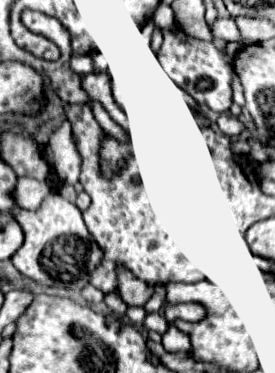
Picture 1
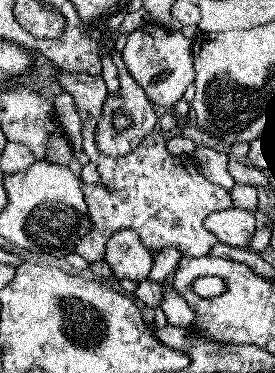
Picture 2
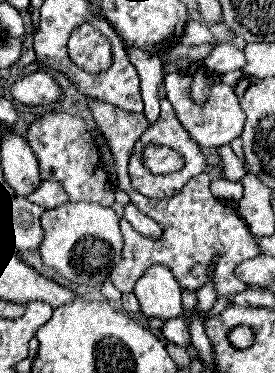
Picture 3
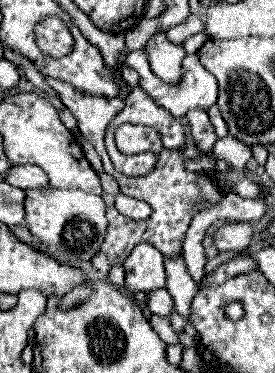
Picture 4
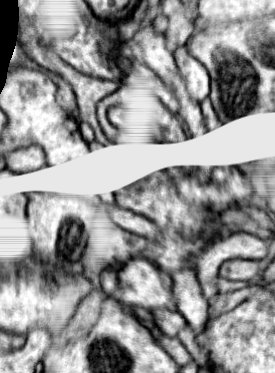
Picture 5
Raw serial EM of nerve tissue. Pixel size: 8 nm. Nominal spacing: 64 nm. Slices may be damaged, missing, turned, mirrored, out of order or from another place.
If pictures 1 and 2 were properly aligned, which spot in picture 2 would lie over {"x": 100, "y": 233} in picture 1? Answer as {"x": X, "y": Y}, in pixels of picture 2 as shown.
{"x": 103, "y": 207}

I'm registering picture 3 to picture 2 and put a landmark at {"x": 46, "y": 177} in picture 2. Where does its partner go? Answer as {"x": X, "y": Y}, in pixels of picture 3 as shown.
{"x": 87, "y": 215}

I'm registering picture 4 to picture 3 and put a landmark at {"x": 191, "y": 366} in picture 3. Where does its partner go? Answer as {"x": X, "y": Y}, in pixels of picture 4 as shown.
{"x": 181, "y": 344}

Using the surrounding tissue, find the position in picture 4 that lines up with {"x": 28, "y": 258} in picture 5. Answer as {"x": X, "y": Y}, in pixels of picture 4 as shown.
{"x": 25, "y": 238}

